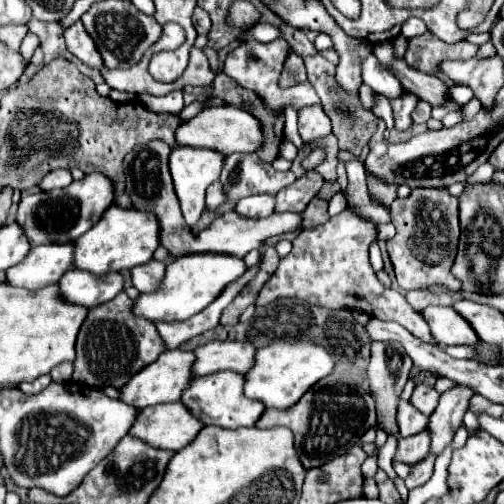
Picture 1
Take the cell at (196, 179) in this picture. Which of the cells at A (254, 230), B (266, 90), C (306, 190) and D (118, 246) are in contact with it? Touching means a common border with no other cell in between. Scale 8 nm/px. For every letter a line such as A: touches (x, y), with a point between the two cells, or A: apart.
A: touches (174, 191)
B: apart
C: apart
D: apart

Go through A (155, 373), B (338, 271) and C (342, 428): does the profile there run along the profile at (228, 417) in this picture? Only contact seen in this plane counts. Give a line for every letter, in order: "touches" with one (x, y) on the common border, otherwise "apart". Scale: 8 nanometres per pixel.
A: touches (184, 388)
B: apart
C: touches (260, 416)

